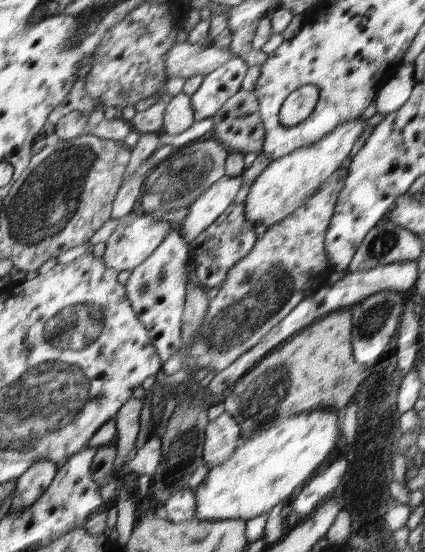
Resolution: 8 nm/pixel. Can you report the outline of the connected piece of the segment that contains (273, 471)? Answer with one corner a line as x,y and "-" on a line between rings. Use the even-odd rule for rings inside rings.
319,409
287,418
278,418
252,437
244,439
244,443
240,444
226,461
209,467
205,480
193,490
196,502
194,519
198,521
236,518
248,520
254,519
257,515
269,513
278,501
292,495
292,489
305,485
304,481
309,481
310,475
314,477
314,471
322,465
322,461
328,459
338,439
340,439
338,417
336,417
336,411
332,413
331,409

